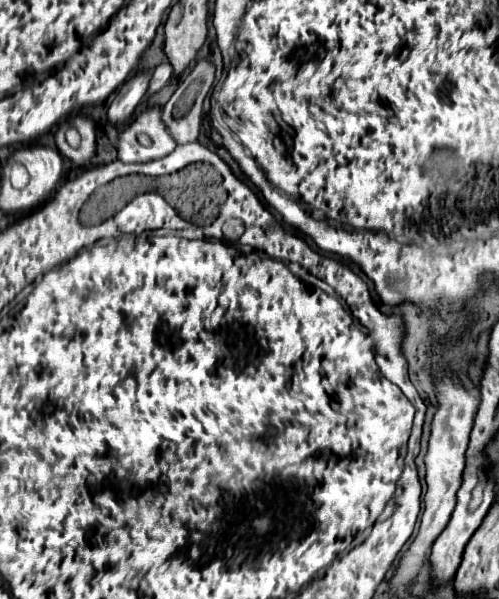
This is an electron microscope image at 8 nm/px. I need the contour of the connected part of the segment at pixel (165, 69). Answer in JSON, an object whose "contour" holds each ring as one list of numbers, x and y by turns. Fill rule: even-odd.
{"contour":[[163,62,161,66,157,66,157,68,153,70,153,76,151,76,149,90,147,90,145,98,149,98,149,96,153,96,155,92,159,92,159,90,169,82,169,78,171,78,171,66,169,66,167,62]]}

